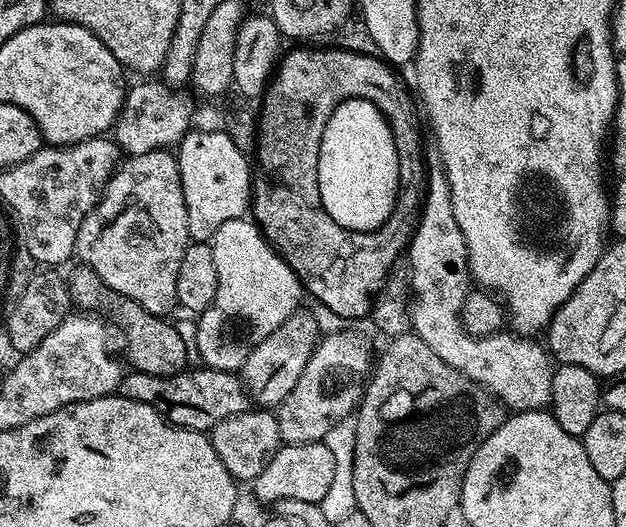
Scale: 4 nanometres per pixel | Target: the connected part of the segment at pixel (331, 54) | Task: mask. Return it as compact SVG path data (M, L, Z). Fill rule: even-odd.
M296 46L293 52L285 51L282 59L277 63L274 69L274 75L271 80L268 81L268 90L262 97L262 103L258 108L258 131L256 133L256 154L255 159L260 160L260 164L265 168L269 177L275 178L279 183L283 184L286 188L291 188L301 200L305 202L319 201L320 191L318 190L318 178L316 177L316 163L318 162L318 154L320 153L320 147L322 146L322 130L326 130L326 122L330 122L330 114L334 114L334 110L342 102L347 100L365 100L370 102L374 106L378 106L378 110L386 118L386 122L390 126L392 131L392 137L396 143L397 152L403 154L400 157L400 190L396 193L396 207L397 209L415 213L418 205L422 200L422 193L426 188L426 163L424 164L424 136L420 133L420 124L422 128L422 112L418 107L417 101L414 99L413 93L403 84L402 81L396 77L397 69L393 65L385 62L379 55L371 54L367 56L364 52L347 52L344 48L312 48L316 46Z

